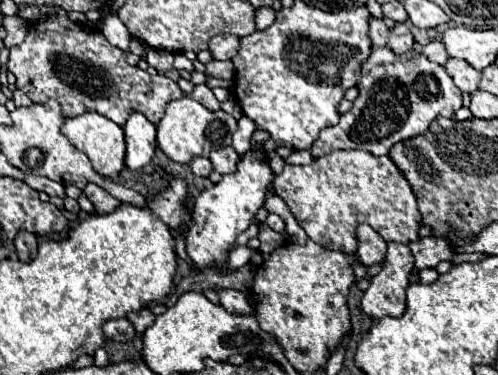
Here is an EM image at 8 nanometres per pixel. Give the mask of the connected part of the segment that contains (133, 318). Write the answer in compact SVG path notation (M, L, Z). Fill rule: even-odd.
M142 309L142 311L138 311L138 313L128 313L126 319L134 325L134 329L136 329L138 335L142 335L142 333L154 323L154 315L152 315L148 309Z

